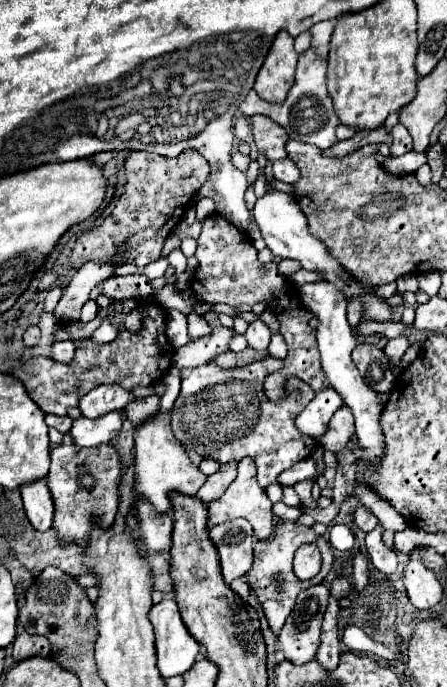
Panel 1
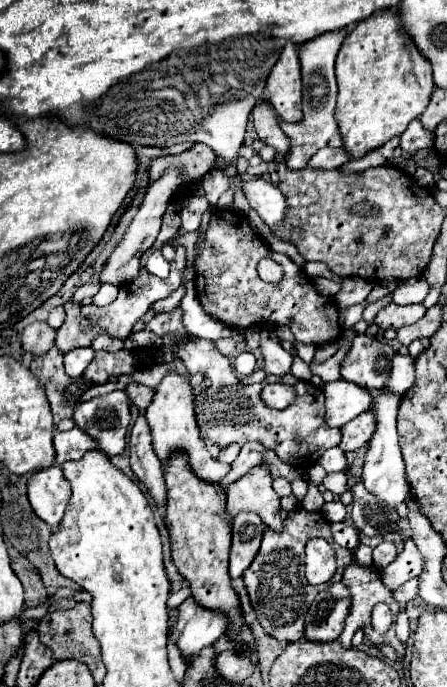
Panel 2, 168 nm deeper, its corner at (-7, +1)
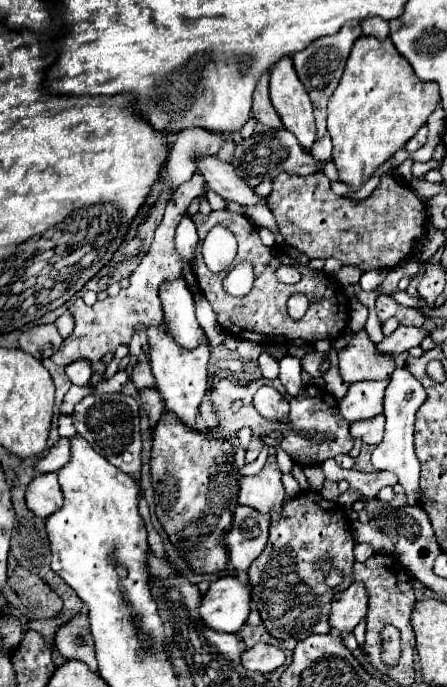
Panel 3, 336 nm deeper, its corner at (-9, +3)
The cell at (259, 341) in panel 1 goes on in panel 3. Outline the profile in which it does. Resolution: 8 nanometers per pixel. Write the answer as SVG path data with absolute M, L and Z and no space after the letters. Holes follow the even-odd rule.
M285 356L279 364L281 364L281 372L279 372L281 384L287 388L287 392L291 396L299 396L303 386L305 386L303 380L301 380L301 362L299 362L299 358Z

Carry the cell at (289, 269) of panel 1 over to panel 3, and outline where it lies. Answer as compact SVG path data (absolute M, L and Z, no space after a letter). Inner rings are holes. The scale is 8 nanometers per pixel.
M343 266L335 274L335 278L345 286L345 284L357 284L359 278L361 278L361 274L363 274L363 270L359 270L357 266Z

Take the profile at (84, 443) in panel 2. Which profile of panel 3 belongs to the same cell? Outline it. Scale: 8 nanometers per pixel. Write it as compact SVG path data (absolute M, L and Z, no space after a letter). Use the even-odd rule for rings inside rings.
M59 438L47 452L43 458L39 458L39 462L35 464L35 472L39 474L49 474L49 472L57 472L59 468L63 468L63 464L69 462L69 440L67 438Z

